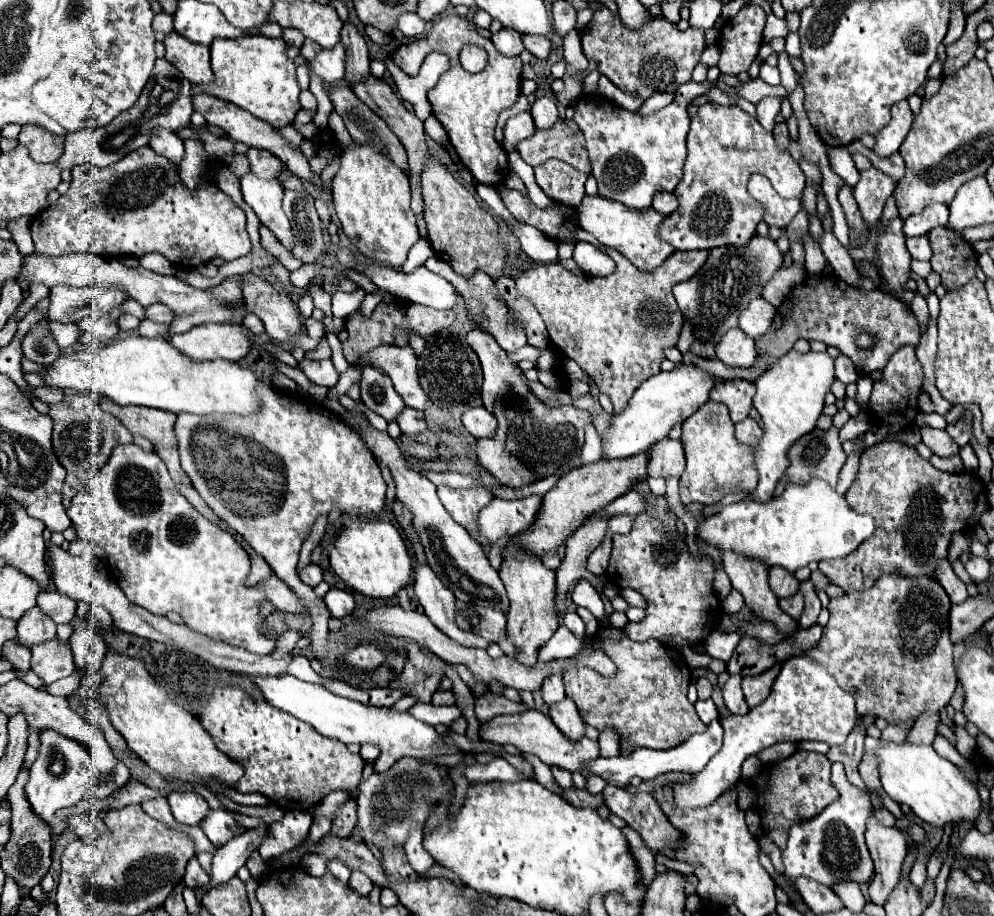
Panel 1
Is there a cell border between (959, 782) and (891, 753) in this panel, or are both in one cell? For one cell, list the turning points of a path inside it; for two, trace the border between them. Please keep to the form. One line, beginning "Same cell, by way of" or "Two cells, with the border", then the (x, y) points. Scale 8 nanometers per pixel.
Same cell, by way of (942, 777)

